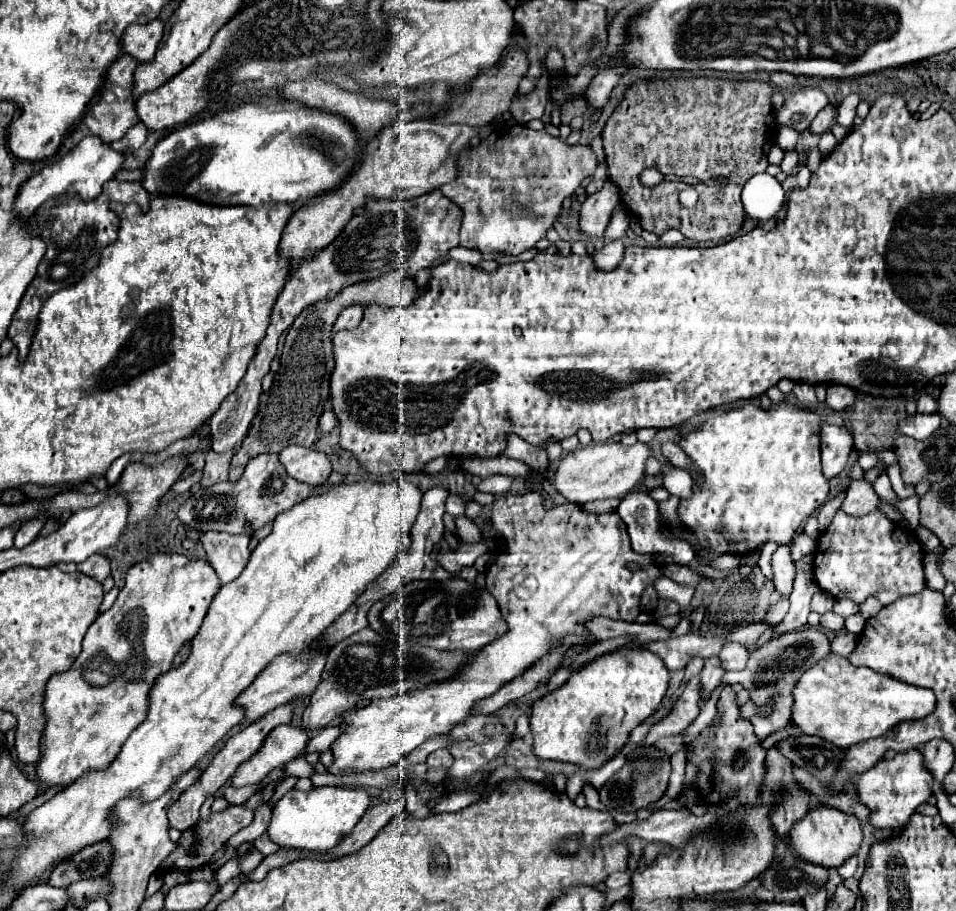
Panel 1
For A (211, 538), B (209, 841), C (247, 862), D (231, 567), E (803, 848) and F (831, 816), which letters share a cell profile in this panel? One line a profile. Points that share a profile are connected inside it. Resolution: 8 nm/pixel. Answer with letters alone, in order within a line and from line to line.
A D
B
C
E F

